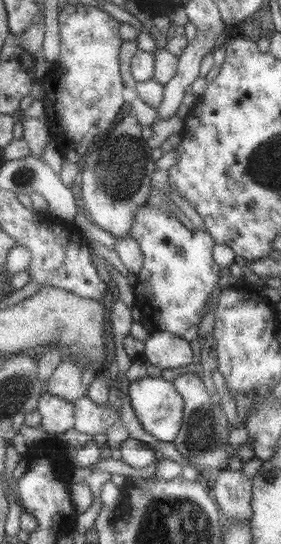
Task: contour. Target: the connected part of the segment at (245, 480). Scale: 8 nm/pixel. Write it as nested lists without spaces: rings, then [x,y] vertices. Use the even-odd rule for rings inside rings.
[[[220,469],[214,482],[212,496],[223,511],[224,519],[245,522],[253,516],[251,493],[253,478],[242,470]]]

